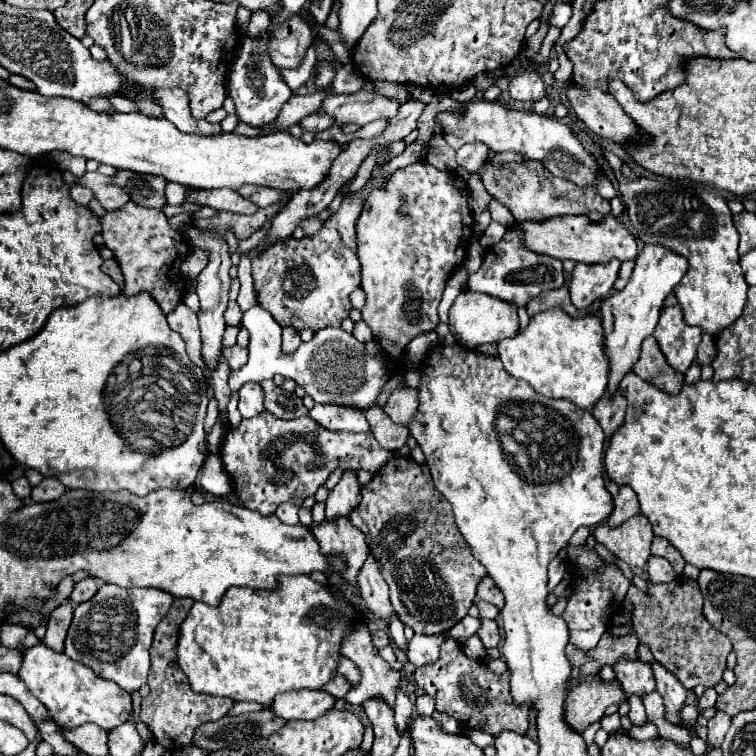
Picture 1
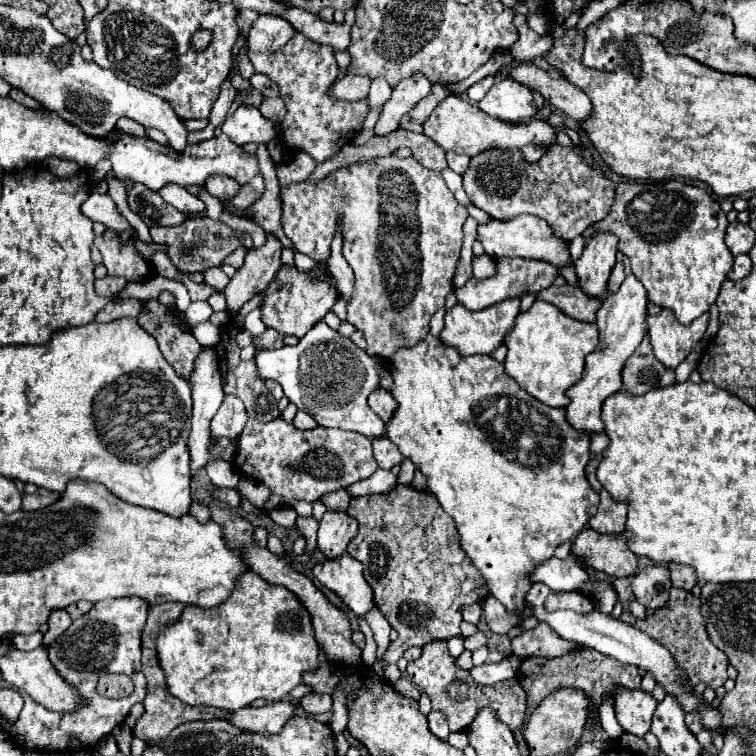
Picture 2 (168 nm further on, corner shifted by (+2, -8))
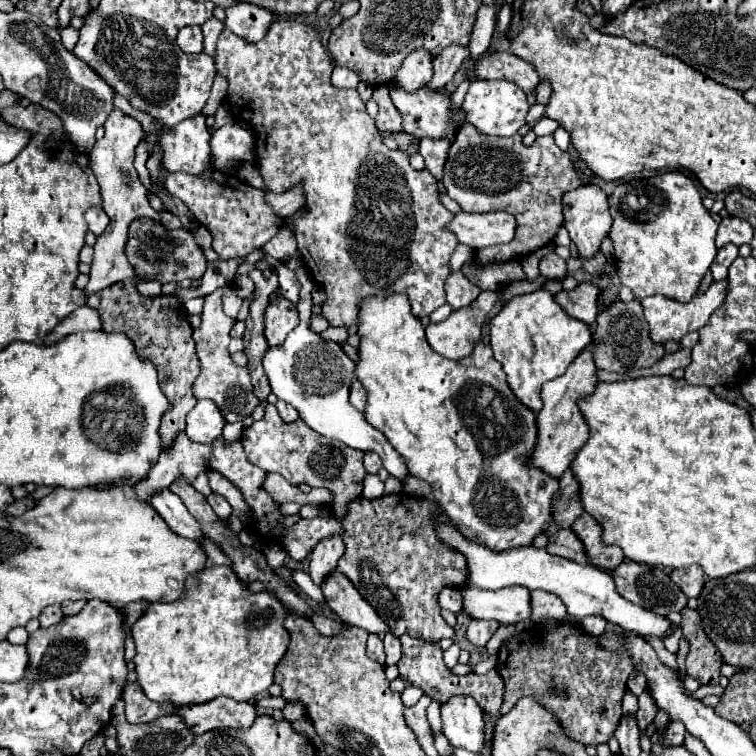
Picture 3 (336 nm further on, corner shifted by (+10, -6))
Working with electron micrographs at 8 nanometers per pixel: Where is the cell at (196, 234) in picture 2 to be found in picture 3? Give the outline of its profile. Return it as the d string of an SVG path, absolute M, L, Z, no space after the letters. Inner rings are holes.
M137 218L129 226L129 240L125 244L125 254L129 264L135 270L133 282L139 280L157 280L161 284L165 282L181 282L185 278L201 278L207 266L207 260L201 252L201 248L195 244L189 230L165 230L161 224L157 224L151 218Z

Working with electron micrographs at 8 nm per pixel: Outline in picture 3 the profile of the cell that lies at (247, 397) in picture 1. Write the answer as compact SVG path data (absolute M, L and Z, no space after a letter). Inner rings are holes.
M197 400L195 408L187 414L187 428L185 434L199 444L211 444L223 430L225 420L213 402Z

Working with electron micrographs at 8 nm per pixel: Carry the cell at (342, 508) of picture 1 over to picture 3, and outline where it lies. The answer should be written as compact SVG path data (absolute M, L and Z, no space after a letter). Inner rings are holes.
M339 536L319 542L319 546L315 546L315 550L311 554L311 562L309 562L311 580L315 584L321 584L331 572L335 572L337 562L343 556L343 552L345 552L345 546Z

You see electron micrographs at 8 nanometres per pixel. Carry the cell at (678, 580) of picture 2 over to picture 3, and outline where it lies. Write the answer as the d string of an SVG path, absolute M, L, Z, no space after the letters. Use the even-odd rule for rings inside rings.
M693 564L689 568L681 568L681 570L673 570L671 574L673 582L677 582L677 586L685 592L685 596L689 598L699 598L703 584L705 584L705 572L701 570L701 566Z

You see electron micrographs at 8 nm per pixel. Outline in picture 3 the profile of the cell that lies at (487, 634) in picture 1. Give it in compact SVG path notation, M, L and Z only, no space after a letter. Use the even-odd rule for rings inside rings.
M391 494L375 500L367 500L361 496L353 500L347 506L347 516L341 520L345 526L345 554L337 564L337 570L353 582L359 594L389 624L393 634L409 634L427 642L439 642L441 638L453 638L453 628L441 618L437 594L445 586L459 586L463 582L463 576L467 578L469 574L465 556L449 550L449 546L441 546L439 542L435 542L433 526L429 526L429 506L433 506L433 500L411 498L407 494Z

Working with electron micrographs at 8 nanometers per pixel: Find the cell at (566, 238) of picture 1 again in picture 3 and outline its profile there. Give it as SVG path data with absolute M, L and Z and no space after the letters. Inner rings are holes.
M499 210L483 214L457 212L445 228L457 236L459 244L477 250L511 242L515 234L515 218L509 212Z

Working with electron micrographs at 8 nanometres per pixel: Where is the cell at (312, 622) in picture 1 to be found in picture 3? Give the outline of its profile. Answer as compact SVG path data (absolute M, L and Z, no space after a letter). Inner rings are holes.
M207 564L205 570L185 580L185 590L177 600L153 602L131 626L131 636L137 648L133 658L137 682L149 700L173 702L175 706L203 704L217 696L249 702L257 694L267 692L273 684L273 670L287 650L289 634L283 628L285 614L289 614L289 610L273 594L255 594L241 586L231 568Z

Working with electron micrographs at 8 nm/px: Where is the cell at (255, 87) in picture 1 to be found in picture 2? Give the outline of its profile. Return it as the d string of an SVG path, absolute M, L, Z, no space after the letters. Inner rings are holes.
M239 106L231 116L227 116L221 130L239 146L247 142L271 142L277 136L273 122L269 122L257 106Z

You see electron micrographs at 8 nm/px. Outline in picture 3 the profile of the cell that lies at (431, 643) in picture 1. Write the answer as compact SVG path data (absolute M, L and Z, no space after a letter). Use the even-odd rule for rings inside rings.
M385 634L383 644L385 644L385 654L387 654L385 666L397 664L399 658L401 658L401 642L399 642L399 638L395 638L393 634Z

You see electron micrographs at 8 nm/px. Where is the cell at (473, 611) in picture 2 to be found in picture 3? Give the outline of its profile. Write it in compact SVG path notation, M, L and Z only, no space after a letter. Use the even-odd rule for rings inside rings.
M443 588L439 594L439 604L447 610L451 610L453 614L461 612L461 594L457 588Z

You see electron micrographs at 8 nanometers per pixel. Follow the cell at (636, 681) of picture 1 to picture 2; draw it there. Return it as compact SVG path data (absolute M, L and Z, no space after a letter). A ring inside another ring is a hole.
M617 688L615 694L615 714L621 724L621 728L629 734L643 736L649 730L653 712L655 712L657 700L653 694L643 692L641 688Z

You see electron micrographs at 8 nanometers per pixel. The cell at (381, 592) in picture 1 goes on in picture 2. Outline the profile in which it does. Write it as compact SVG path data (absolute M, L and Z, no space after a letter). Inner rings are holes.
M371 606L367 614L363 614L363 620L369 624L369 628L375 634L375 642L377 642L377 660L383 658L383 652L389 646L389 632L391 632L391 624L387 622L387 618L381 614L379 606Z

